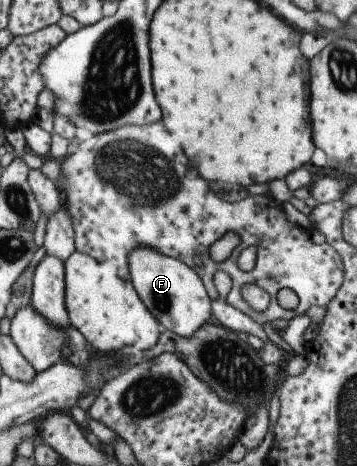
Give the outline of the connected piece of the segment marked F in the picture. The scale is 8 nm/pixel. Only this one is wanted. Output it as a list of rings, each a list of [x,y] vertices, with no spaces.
[[[138,245],[127,254],[127,271],[144,308],[151,312],[164,330],[186,338],[212,319],[211,300],[200,277],[180,259],[161,255],[152,247]]]

